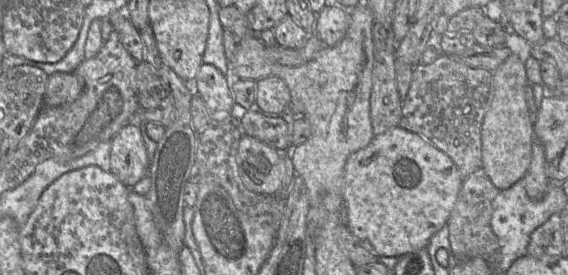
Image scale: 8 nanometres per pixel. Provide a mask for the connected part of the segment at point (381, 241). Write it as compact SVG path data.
M399 126L390 128L346 161L342 196L348 229L363 248L376 256L398 257L427 248L432 236L448 223L463 181L453 160L430 141Z

